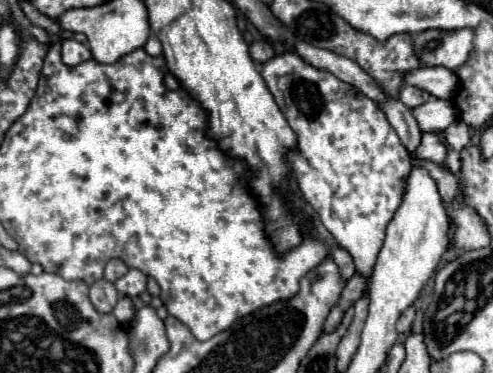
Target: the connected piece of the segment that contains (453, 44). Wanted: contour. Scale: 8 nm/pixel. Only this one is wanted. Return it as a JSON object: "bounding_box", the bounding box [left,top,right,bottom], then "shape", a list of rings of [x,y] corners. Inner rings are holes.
{"bounding_box":[414,27,474,71],"shape":[[[468,27],[454,31],[428,29],[414,35],[414,49],[424,65],[442,65],[456,71],[468,61],[470,51],[474,49],[472,41],[474,31]]]}

